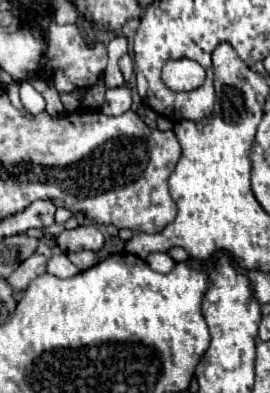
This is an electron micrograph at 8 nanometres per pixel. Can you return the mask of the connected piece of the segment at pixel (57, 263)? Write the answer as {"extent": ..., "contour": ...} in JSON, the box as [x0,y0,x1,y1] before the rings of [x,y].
{"extent":[48,253,78,279],"contour":[[[58,253],[58,255],[50,257],[50,261],[48,261],[48,273],[66,279],[66,277],[76,275],[78,267],[74,267],[74,263],[70,263],[70,259],[64,253]]]}

